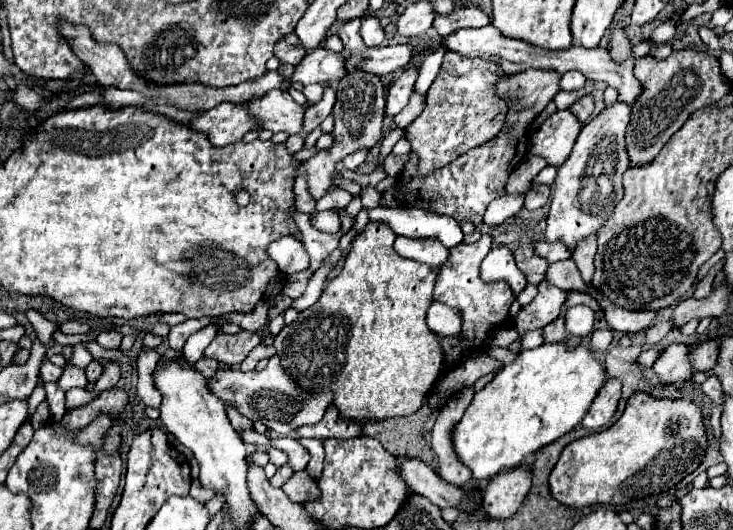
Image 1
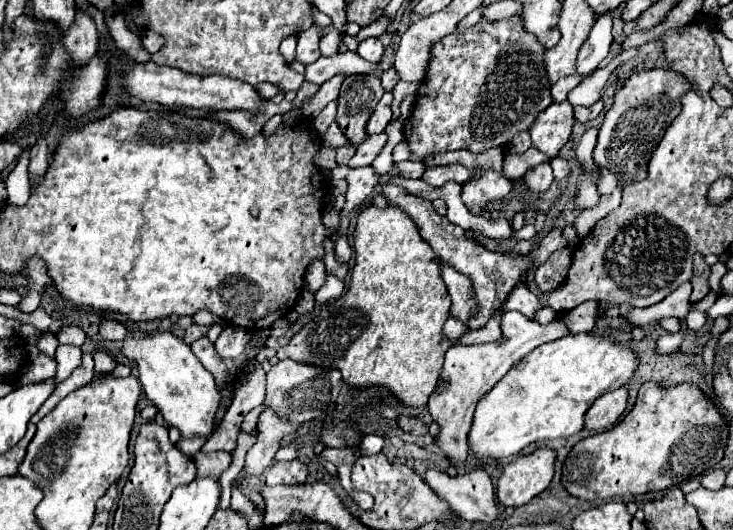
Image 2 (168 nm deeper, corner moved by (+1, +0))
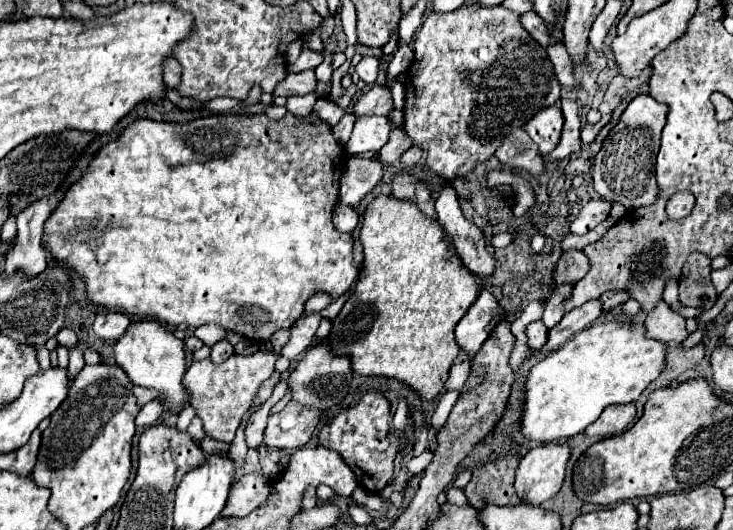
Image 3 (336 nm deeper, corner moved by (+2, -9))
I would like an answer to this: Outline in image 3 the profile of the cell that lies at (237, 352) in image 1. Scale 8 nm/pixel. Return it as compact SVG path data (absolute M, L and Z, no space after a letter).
M220 341L220 343L216 343L216 345L212 347L212 355L210 355L210 359L212 359L214 363L224 363L230 355L234 355L232 345L230 345L228 341Z

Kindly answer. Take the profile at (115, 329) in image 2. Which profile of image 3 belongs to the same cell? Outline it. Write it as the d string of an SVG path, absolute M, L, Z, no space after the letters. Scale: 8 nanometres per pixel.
M100 311L94 319L94 333L100 337L100 339L112 339L116 341L124 331L126 327L130 325L130 317L124 315L124 313L118 313L118 311Z

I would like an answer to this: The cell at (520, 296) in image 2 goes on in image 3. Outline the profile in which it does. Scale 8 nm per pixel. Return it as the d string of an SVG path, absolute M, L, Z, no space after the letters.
M536 321L532 325L526 327L526 335L528 335L528 345L534 349L534 351L540 351L548 339L548 327L542 323L542 321Z

